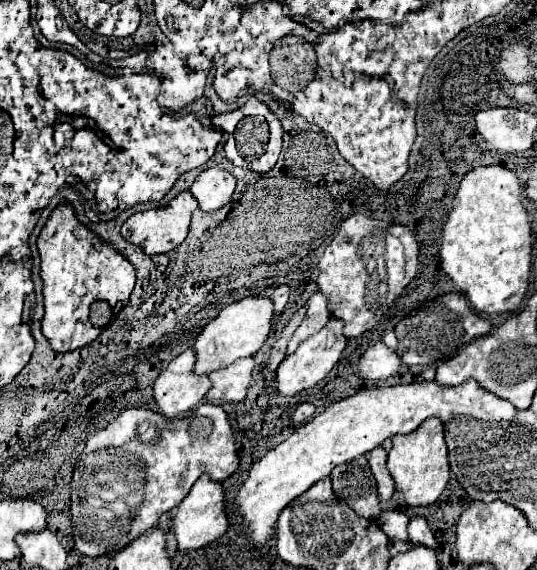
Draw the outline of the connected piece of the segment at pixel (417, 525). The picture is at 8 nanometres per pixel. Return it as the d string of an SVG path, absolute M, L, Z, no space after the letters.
M415 517L409 523L409 543L425 543L425 547L435 547L435 537L427 525L427 521L423 517Z

